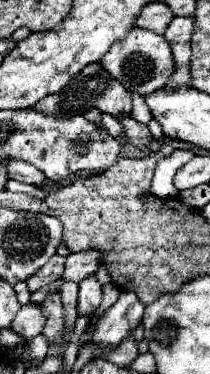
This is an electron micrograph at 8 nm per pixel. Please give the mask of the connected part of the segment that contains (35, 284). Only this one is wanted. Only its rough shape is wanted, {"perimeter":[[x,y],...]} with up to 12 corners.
{"perimeter":[[54,254],[30,280],[30,292],[58,280],[66,258]]}

